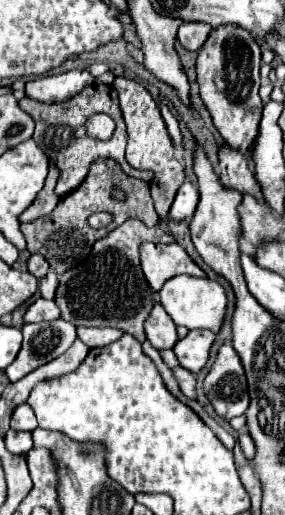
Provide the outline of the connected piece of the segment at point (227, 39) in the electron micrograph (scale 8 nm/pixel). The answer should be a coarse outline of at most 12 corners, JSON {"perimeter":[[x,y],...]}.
{"perimeter":[[224,24],[198,52],[200,96],[246,156],[262,116],[260,46]]}

